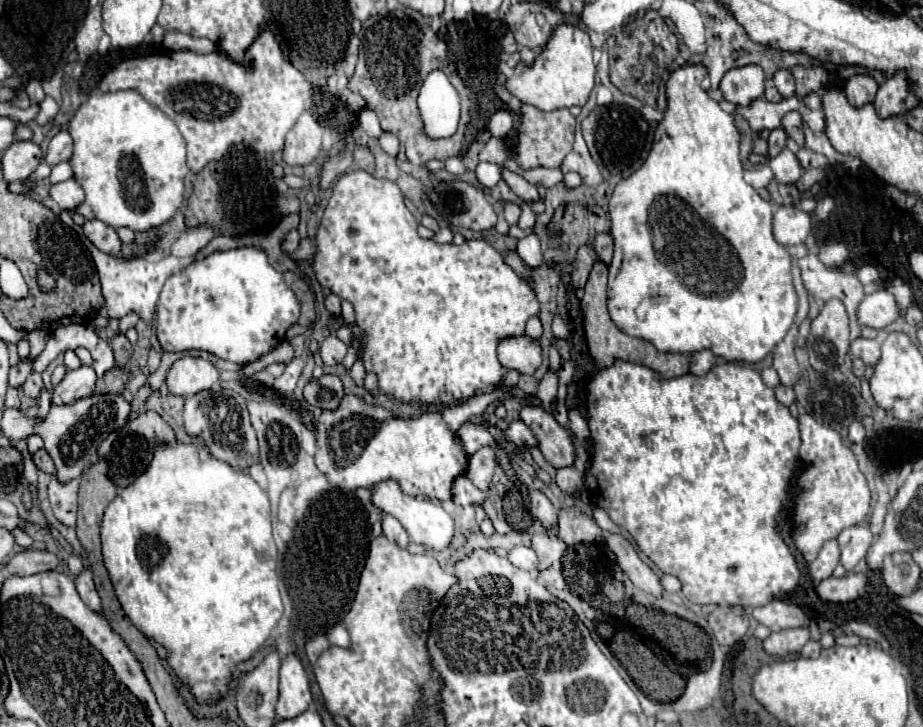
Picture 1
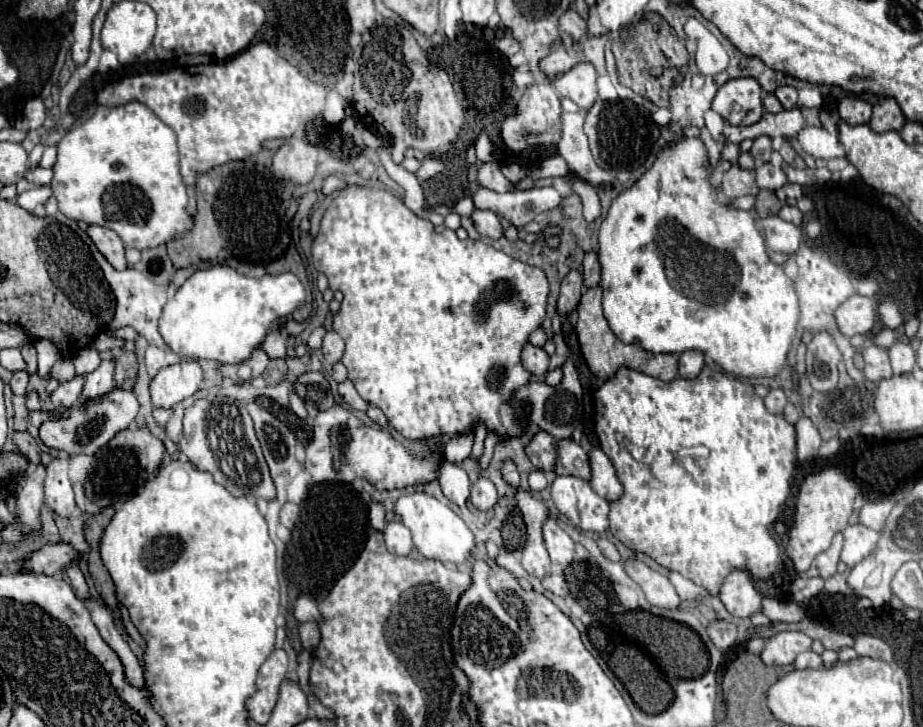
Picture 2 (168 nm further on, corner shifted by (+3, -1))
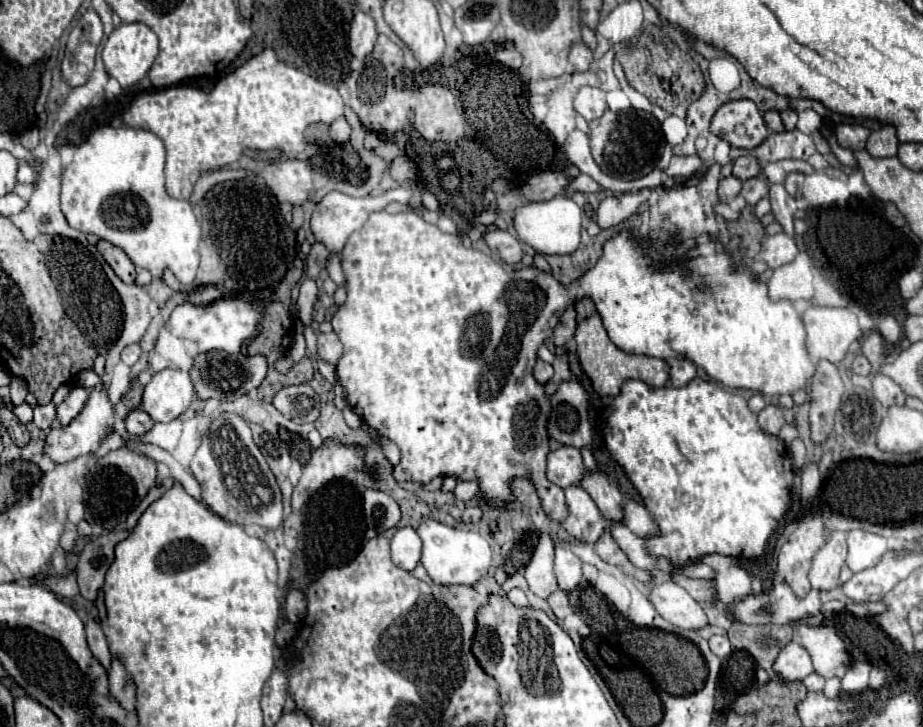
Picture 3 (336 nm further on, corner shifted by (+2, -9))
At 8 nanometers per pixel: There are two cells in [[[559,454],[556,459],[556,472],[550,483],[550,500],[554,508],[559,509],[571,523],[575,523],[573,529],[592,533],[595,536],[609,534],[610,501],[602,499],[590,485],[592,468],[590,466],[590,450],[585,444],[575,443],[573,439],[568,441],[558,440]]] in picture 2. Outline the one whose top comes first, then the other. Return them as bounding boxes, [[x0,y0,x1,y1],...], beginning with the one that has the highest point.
[[555,439,592,482],[550,475,610,536]]

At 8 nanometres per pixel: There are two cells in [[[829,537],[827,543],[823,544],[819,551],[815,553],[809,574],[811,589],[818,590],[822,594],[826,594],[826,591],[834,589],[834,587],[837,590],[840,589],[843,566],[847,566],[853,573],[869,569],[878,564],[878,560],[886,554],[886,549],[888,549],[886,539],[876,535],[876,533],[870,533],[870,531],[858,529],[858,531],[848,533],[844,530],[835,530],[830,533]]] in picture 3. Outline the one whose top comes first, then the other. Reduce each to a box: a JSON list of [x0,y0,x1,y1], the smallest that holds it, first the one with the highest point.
[[845,531,888,573],[809,530,847,594]]

